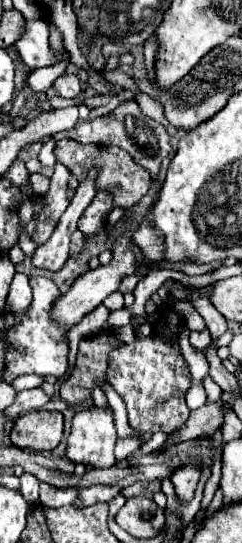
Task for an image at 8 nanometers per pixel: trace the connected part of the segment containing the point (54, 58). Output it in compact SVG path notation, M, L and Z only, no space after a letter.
M38 19L38 21L26 21L26 31L24 35L16 41L16 49L22 55L24 63L30 69L46 67L46 65L56 65L60 61L70 63L70 53L54 51L50 47L50 31L48 31L48 21Z

